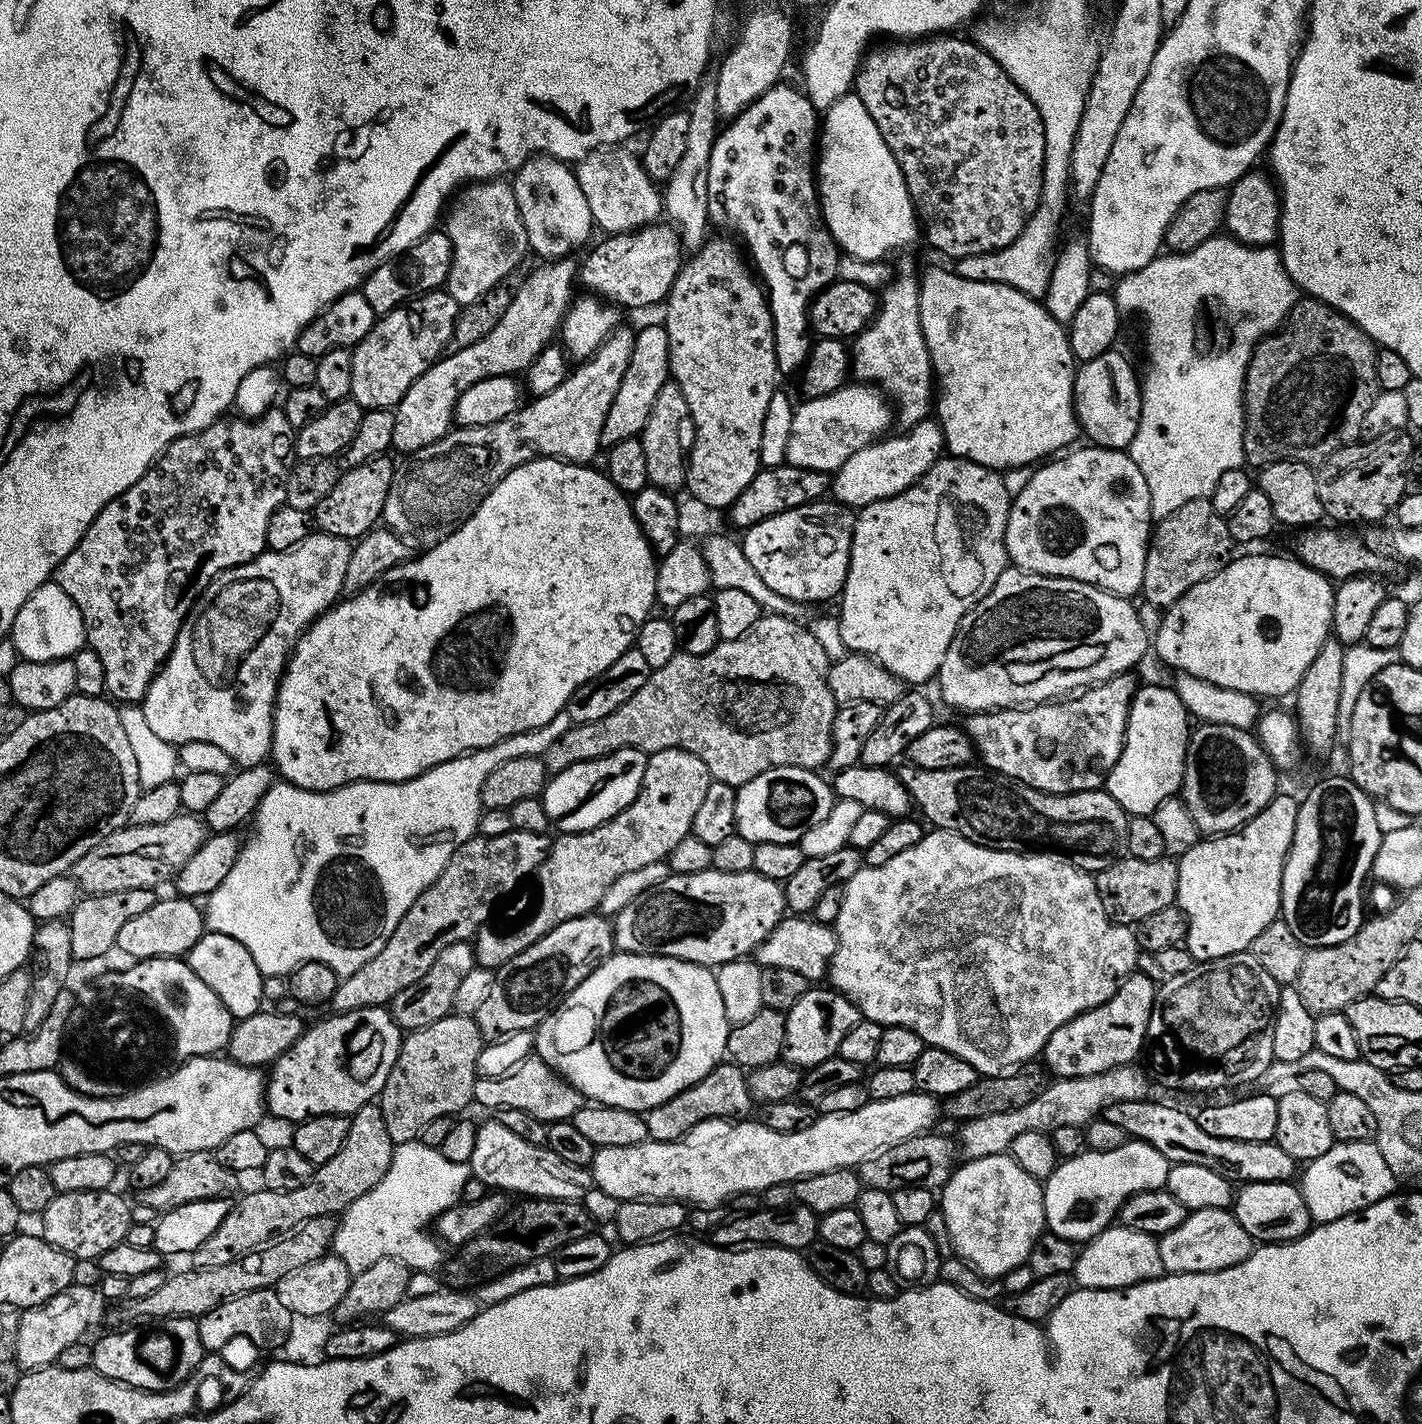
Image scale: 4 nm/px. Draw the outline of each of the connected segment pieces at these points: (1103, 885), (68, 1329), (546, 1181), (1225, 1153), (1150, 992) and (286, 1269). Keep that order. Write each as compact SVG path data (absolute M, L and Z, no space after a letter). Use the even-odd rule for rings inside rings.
M1125 855L1124 859L1115 860L1113 864L1106 866L1094 876L1098 898L1102 898L1102 910L1106 910L1106 914L1114 922L1135 926L1149 914L1176 904L1178 890L1176 866L1177 861L1167 855L1153 860Z
M71 1283L64 1292L54 1294L54 1298L37 1307L23 1309L19 1313L15 1363L20 1363L24 1370L55 1365L59 1352L70 1346L70 1342L78 1342L85 1335L83 1332L92 1320L92 1307L96 1300L98 1296L93 1289Z
M496 1118L490 1120L489 1124L481 1123L477 1127L474 1152L468 1159L471 1175L489 1189L505 1194L521 1192L521 1197L537 1200L583 1201L584 1195L593 1188L592 1173L588 1168L570 1166L570 1162L558 1158L558 1154L551 1152L547 1146L532 1145Z
M1155 1098L1114 1102L1104 1108L1102 1118L1106 1122L1114 1122L1114 1126L1124 1131L1125 1137L1154 1146L1154 1150L1158 1150L1158 1154L1165 1156L1172 1164L1195 1162L1198 1166L1206 1166L1217 1174L1222 1174L1222 1178L1237 1185L1288 1182L1298 1172L1298 1162L1272 1140L1238 1142L1234 1138L1217 1138L1214 1134L1206 1134L1206 1130L1198 1126L1191 1111L1183 1112L1182 1109L1175 1108L1172 1104L1163 1104Z
M1137 970L1126 977L1120 989L1106 1002L1058 1026L1058 1030L1050 1034L1042 1053L1045 1069L1056 1078L1100 1076L1111 1068L1133 1063L1148 1039L1150 1010L1154 1006L1156 989L1153 980Z
M319 1216L318 1218L306 1218L306 1222L298 1222L298 1226L294 1226L290 1229L288 1233L285 1235L274 1239L269 1240L267 1244L262 1248L256 1248L252 1252L246 1253L245 1256L241 1256L239 1260L235 1260L234 1262L226 1262L226 1266L210 1266L209 1268L198 1268L195 1270L187 1270L188 1272L180 1272L177 1276L169 1275L163 1282L162 1286L158 1286L158 1290L154 1290L154 1294L146 1294L146 1298L138 1298L137 1300L128 1300L127 1302L121 1303L119 1306L121 1308L116 1308L112 1312L112 1316L116 1320L128 1320L124 1322L136 1322L139 1316L148 1316L149 1321L154 1320L163 1320L166 1316L190 1316L193 1318L199 1318L205 1316L210 1310L214 1310L214 1306L218 1306L222 1302L226 1302L230 1298L234 1298L235 1296L241 1296L242 1294L250 1294L254 1290L258 1290L259 1288L270 1288L275 1289L276 1283L284 1277L285 1274L291 1274L293 1270L298 1270L301 1266L306 1266L306 1262L314 1262L318 1258L322 1258L323 1256L329 1255L331 1246L332 1246L332 1236L336 1232L337 1221L333 1219L332 1216Z

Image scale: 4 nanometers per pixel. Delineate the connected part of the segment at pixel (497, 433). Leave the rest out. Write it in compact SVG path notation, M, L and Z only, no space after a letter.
M627 326L618 327L608 335L607 340L600 345L600 348L595 354L588 357L587 360L577 363L575 367L571 369L570 374L565 376L564 380L558 386L554 386L554 390L550 390L550 394L529 399L529 404L527 401L523 406L517 408L515 412L511 412L509 416L502 418L498 422L490 422L486 426L470 426L469 428L453 427L445 436L438 438L438 442L430 442L430 446L422 446L422 450L407 453L407 455L401 459L404 461L402 461L401 464L397 463L395 465L392 481L390 482L390 494L386 494L386 502L384 503L383 523L394 534L401 536L402 539L411 542L413 545L421 544L419 547L427 550L433 548L438 542L445 540L445 538L480 505L486 493L502 478L506 478L506 474L510 474L510 470L514 470L518 466L522 466L531 460L541 458L569 460L572 464L591 465L593 461L595 461L592 459L595 458L596 451L601 451L602 445L600 439L602 438L602 426L606 422L606 414L610 414L610 402L614 402L614 394L618 394L618 386L622 386L622 374L626 372L626 366L630 364L630 350L633 348L633 329L631 327L628 329Z

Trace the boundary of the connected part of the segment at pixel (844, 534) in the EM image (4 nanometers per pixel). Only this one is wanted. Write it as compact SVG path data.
M825 498L750 526L743 533L742 547L750 566L774 594L815 606L819 600L835 601L844 591L855 525L853 509Z

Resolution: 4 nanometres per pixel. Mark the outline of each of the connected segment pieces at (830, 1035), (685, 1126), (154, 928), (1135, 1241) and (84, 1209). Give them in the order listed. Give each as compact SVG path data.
M809 987L792 1009L786 1013L786 1038L784 1039L783 1063L792 1064L795 1068L807 1070L818 1066L818 1062L826 1062L826 1058L837 1055L842 1038L862 1018L860 1011L851 1002L831 987Z
M731 1062L715 1064L698 1082L686 1090L674 1094L666 1102L648 1109L643 1113L648 1131L648 1139L658 1142L681 1140L698 1122L707 1120L746 1120L753 1115L754 1101L748 1089L748 1078L745 1069Z
M175 898L176 900L157 899L150 910L138 914L131 922L126 922L122 930L118 930L116 948L132 956L133 961L150 958L166 958L167 956L187 957L189 950L202 938L206 931L206 921L199 904L192 898Z
M1109 1226L1077 1251L1071 1275L1081 1288L1129 1288L1165 1275L1157 1237L1142 1230Z
M104 1189L100 1192L78 1191L78 1192L61 1192L57 1193L50 1204L46 1206L46 1210L40 1213L40 1229L41 1239L47 1241L48 1244L62 1250L69 1256L80 1259L92 1259L99 1261L100 1256L111 1247L123 1243L126 1231L132 1224L130 1218L130 1205L128 1200L124 1200L123 1196L116 1193L113 1189Z

